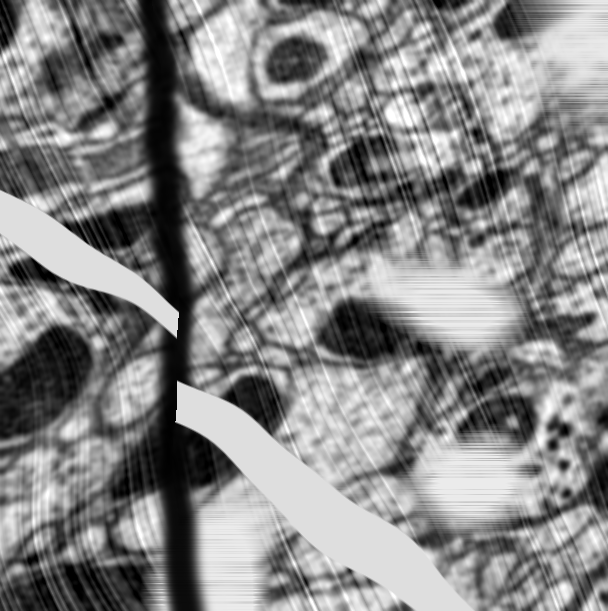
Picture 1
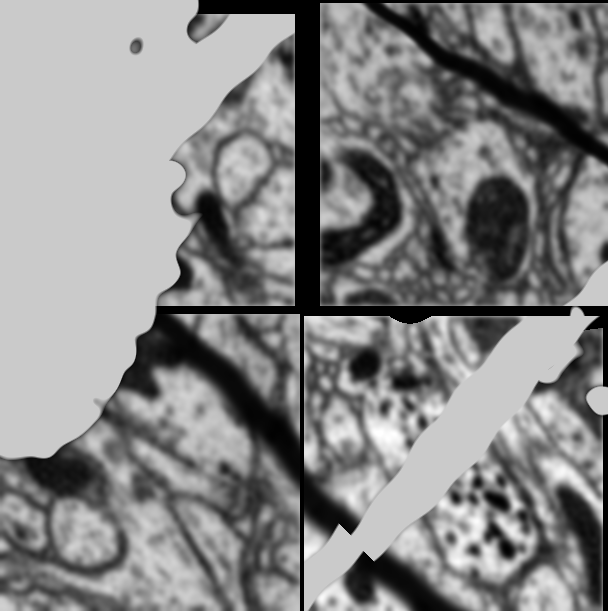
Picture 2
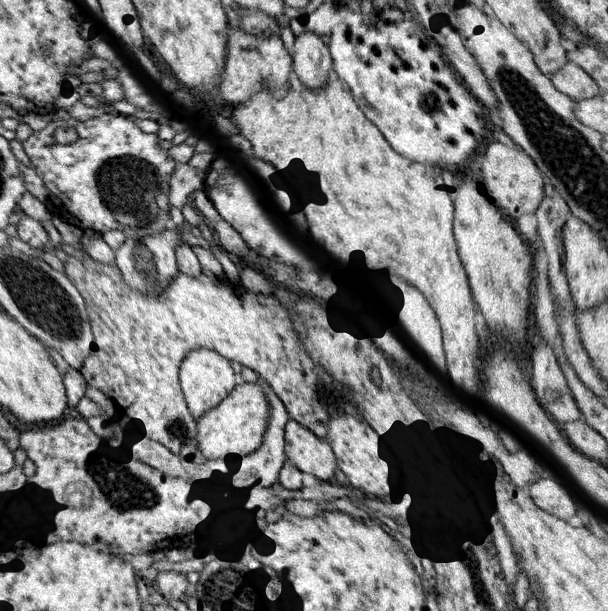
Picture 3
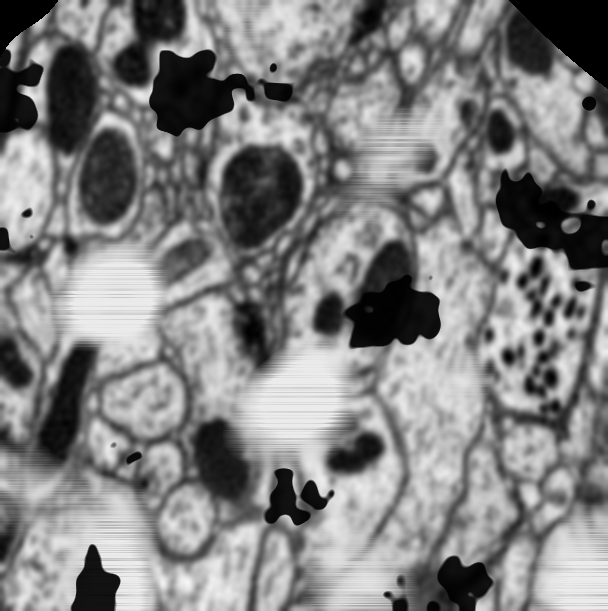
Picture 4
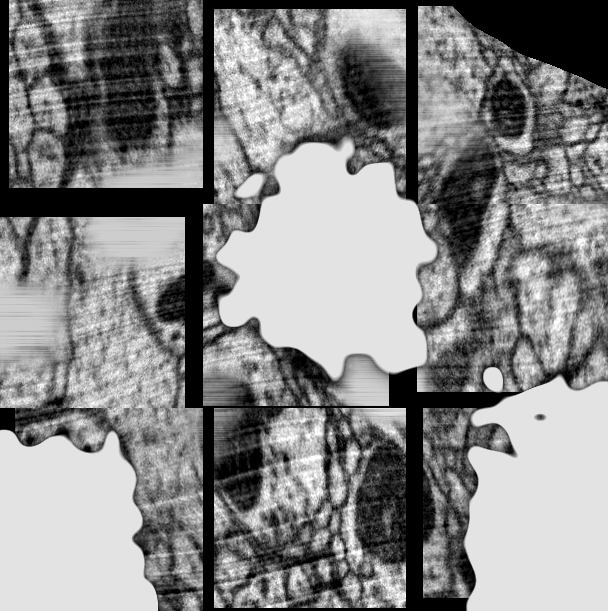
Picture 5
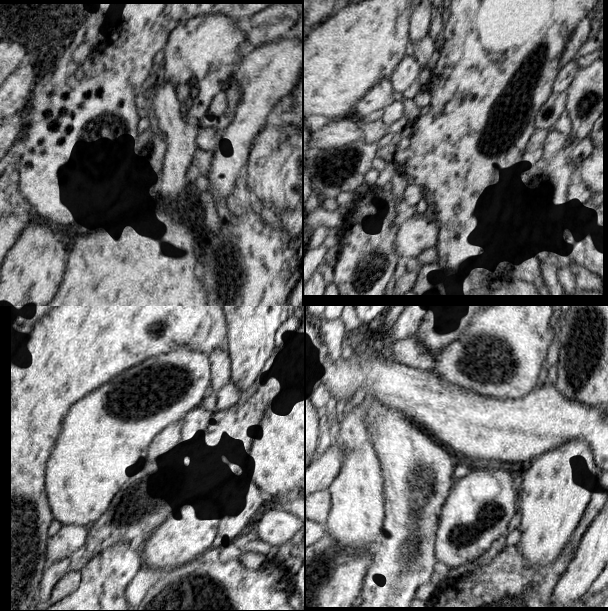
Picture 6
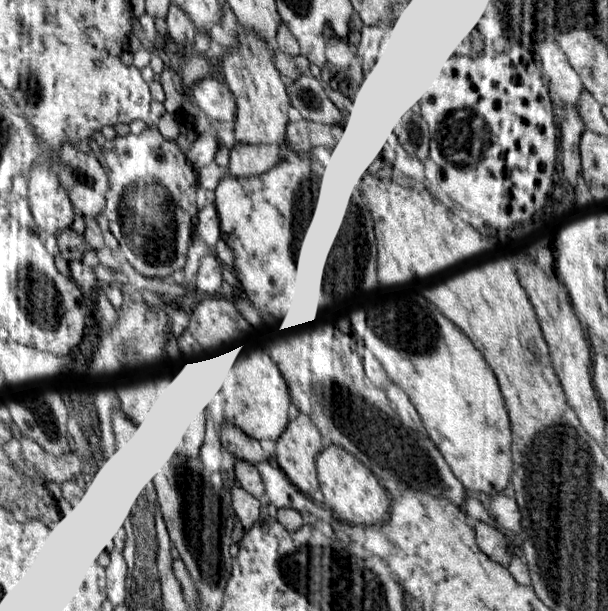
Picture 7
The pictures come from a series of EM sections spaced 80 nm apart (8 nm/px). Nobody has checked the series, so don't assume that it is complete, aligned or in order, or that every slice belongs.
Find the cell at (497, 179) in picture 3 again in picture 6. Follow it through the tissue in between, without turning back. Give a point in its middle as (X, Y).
(31, 271)

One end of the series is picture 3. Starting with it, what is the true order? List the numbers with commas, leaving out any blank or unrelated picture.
3, 2, 4, 5, 7, 1, 6

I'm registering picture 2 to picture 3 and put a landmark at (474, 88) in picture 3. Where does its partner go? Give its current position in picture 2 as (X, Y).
(525, 502)

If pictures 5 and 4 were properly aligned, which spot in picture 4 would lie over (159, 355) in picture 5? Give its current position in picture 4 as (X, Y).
(384, 410)

